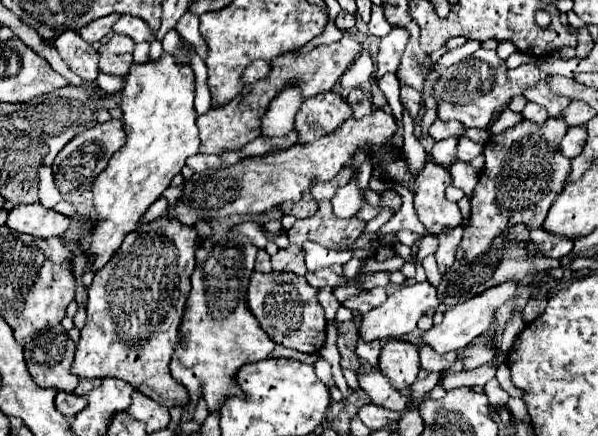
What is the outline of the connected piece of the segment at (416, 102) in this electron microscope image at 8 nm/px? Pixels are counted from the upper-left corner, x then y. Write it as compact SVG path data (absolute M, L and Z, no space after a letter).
M400 86L400 100L410 110L412 118L416 118L418 110L422 108L420 106L420 92L414 90L414 88L410 88L410 86Z

